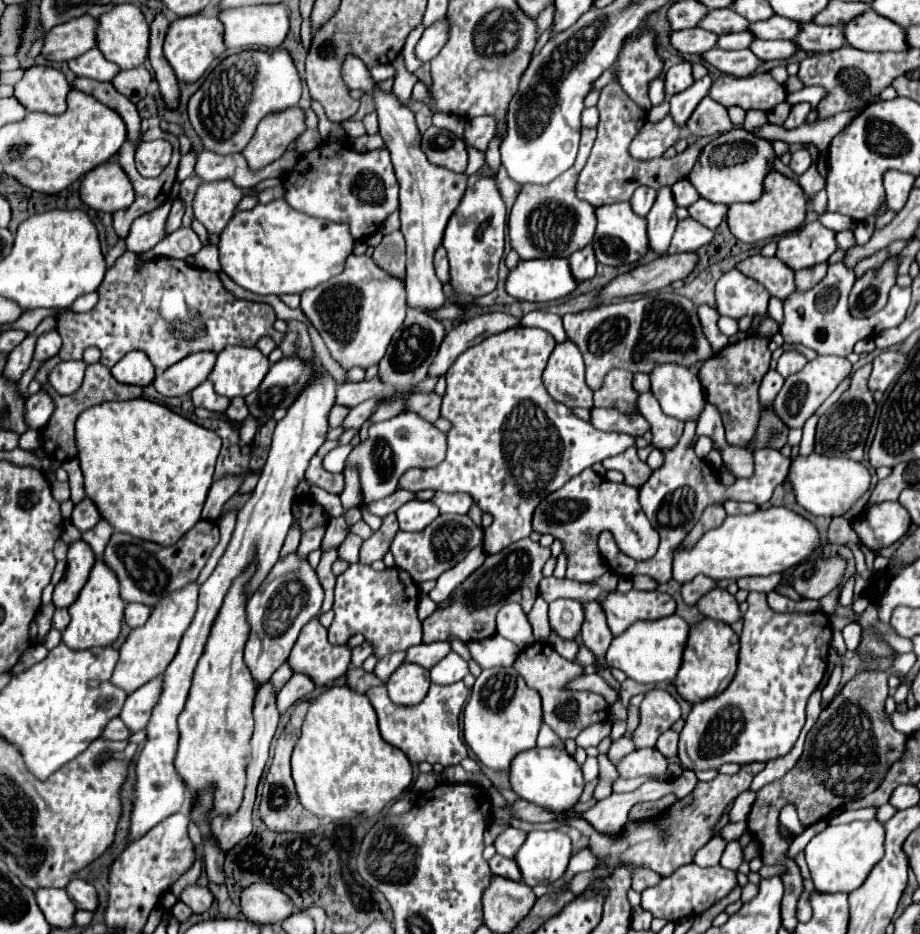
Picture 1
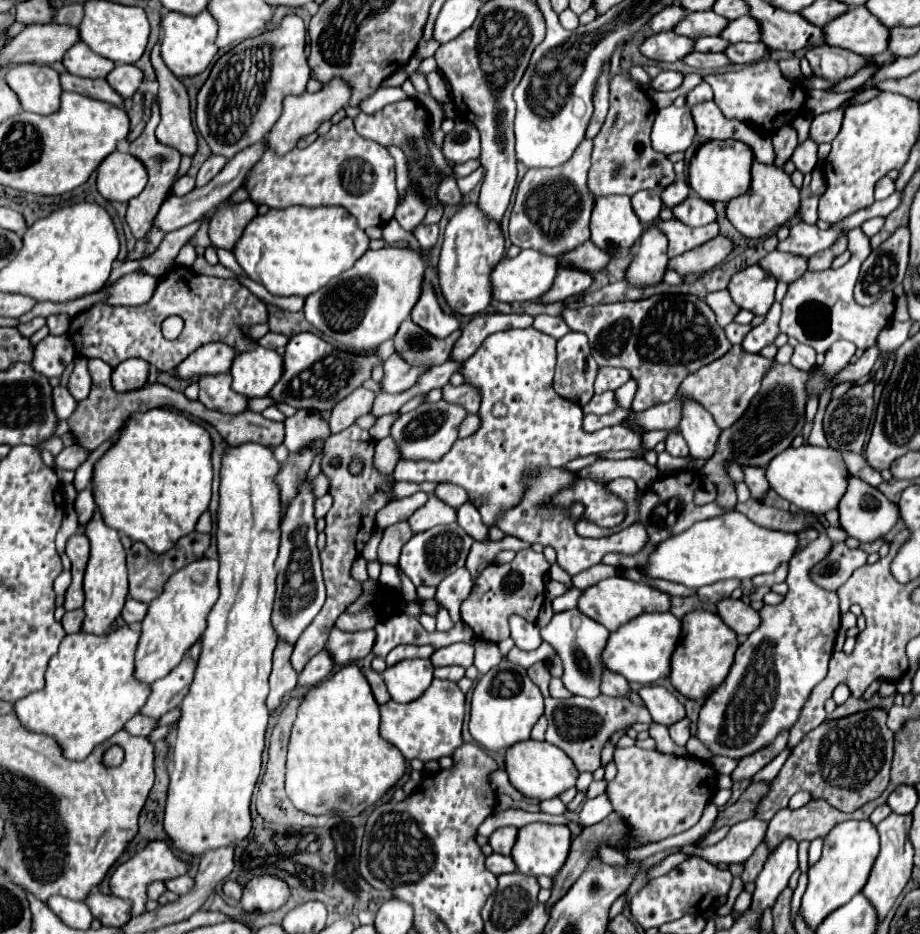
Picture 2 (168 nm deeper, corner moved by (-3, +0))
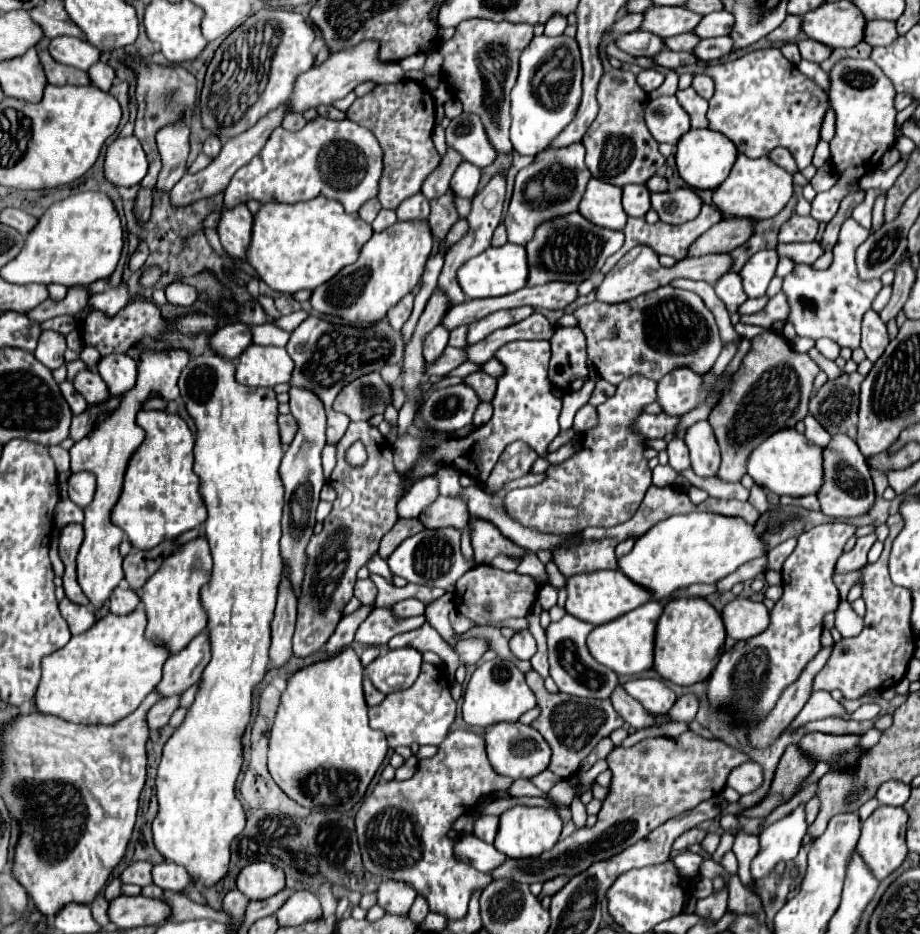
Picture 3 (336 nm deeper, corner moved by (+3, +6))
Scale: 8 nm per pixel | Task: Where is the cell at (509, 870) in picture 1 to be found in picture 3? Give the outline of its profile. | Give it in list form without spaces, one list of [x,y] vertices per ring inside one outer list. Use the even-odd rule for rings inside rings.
[[[474,835],[458,837],[458,841],[454,843],[454,857],[458,861],[466,859],[468,865],[482,873],[490,873],[490,869],[496,869],[498,865],[502,865],[502,861],[506,861],[504,853]]]

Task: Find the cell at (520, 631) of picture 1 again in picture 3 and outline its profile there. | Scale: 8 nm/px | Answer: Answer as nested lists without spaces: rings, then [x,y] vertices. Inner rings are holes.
[[[528,629],[518,631],[512,639],[510,639],[510,651],[516,659],[532,659],[536,653],[536,641],[530,635]]]

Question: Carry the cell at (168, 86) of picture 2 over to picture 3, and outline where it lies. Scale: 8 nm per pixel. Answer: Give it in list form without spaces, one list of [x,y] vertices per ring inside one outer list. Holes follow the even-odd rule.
[[[184,121],[158,131],[158,149],[162,155],[162,171],[156,181],[158,191],[170,191],[188,167],[188,127]]]

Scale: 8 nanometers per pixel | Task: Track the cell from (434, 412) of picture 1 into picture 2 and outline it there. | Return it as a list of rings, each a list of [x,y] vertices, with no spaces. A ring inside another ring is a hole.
[[[444,385],[442,399],[446,403],[464,407],[466,413],[476,413],[476,407],[480,407],[480,395],[476,395],[476,391],[472,391],[472,387],[468,387],[468,385],[460,385],[460,387]]]

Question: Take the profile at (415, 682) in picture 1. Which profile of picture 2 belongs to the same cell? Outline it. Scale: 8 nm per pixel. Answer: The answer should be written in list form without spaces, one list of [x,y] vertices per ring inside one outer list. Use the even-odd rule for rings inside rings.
[[[406,659],[384,671],[388,693],[398,703],[418,699],[434,679],[430,659]]]

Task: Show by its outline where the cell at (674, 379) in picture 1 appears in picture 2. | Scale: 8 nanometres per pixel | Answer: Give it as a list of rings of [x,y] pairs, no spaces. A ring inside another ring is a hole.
[[[684,395],[680,403],[682,419],[678,427],[690,447],[690,455],[694,459],[710,459],[712,453],[716,451],[720,429],[716,427],[712,415],[708,415],[708,411],[704,411],[704,407],[690,395]]]

